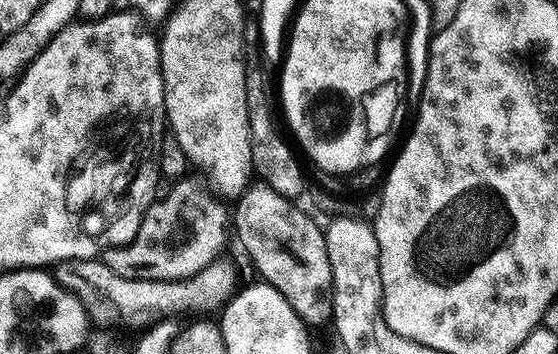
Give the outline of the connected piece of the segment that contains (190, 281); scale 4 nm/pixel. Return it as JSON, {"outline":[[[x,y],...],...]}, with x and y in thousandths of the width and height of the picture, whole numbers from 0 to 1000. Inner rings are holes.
{"outline":[[[407,729],[385,734],[355,774],[332,791],[235,791],[204,774],[185,732],[113,734],[99,749],[100,794],[120,825],[131,825],[147,853],[159,907],[172,921],[208,921],[213,904],[229,915],[278,910],[308,887],[308,879],[330,881],[341,870],[387,870],[409,856],[425,822],[423,780],[416,771],[416,746]]]}

